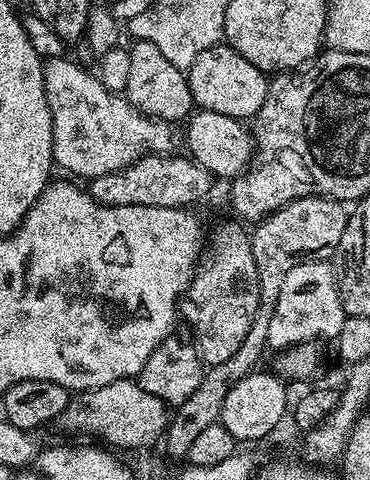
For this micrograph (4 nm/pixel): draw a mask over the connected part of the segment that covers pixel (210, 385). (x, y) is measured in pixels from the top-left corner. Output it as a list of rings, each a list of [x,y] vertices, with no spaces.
[[[325,196],[311,198],[297,198],[283,206],[267,218],[260,220],[250,234],[252,252],[255,258],[255,267],[259,274],[259,307],[255,309],[255,321],[251,329],[247,329],[247,337],[235,349],[232,357],[227,361],[219,361],[219,365],[208,368],[202,374],[199,386],[195,393],[187,397],[187,401],[176,404],[175,410],[168,416],[168,423],[163,434],[165,451],[169,455],[188,456],[191,444],[196,440],[198,433],[207,429],[207,425],[218,422],[223,409],[223,400],[243,377],[252,371],[258,370],[261,354],[269,347],[267,333],[271,317],[273,317],[275,303],[279,299],[279,292],[289,271],[298,264],[302,257],[319,255],[321,251],[333,251],[339,243],[343,231],[346,229],[348,210],[338,200],[328,199]]]

